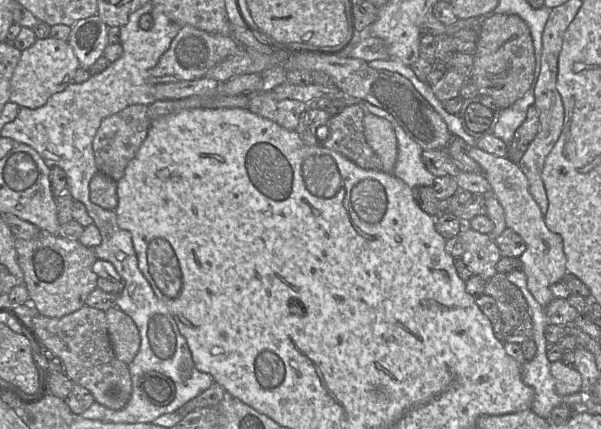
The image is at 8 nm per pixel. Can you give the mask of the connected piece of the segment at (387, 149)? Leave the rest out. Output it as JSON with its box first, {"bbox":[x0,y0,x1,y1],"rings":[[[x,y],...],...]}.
{"bbox":[363,112,398,173],"rings":[[[368,112],[364,116],[363,125],[367,143],[382,162],[382,171],[393,173],[398,148],[392,125],[384,118]]]}

